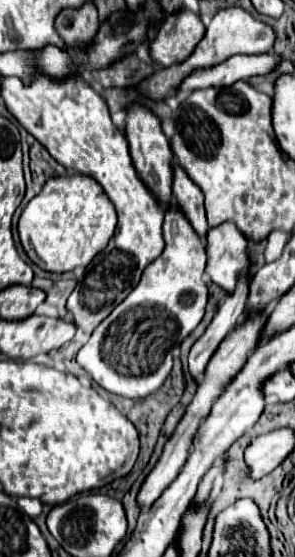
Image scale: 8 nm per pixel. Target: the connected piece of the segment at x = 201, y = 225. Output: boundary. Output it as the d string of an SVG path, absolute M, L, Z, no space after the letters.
M174 164L174 200L182 212L186 212L186 218L198 236L204 238L208 232L208 222L204 214L202 190L190 180L190 176L186 176L186 170L178 164Z

